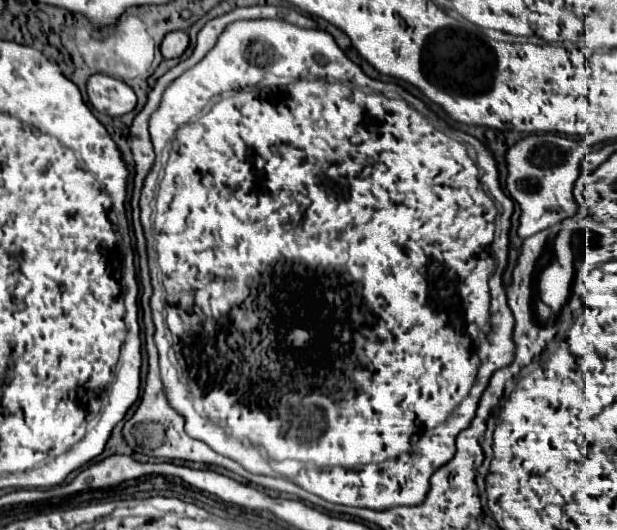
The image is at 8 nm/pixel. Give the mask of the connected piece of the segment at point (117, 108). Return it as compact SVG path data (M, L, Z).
M93 74L87 82L87 94L93 108L109 116L123 116L137 104L133 88L123 80L109 78L107 74Z

